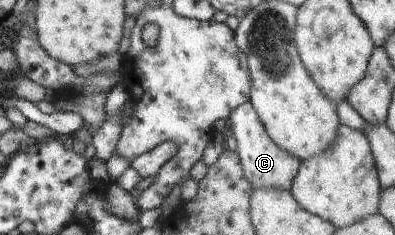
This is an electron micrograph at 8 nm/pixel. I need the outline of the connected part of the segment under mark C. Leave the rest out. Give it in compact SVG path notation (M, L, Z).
M250 101L244 102L231 112L228 121L228 132L233 132L235 135L237 156L240 158L244 177L251 184L252 190L281 188L285 192L291 192L291 184L293 184L293 178L297 176L297 170L301 166L301 161L285 152L285 150L281 150L269 138L269 134L267 134Z

